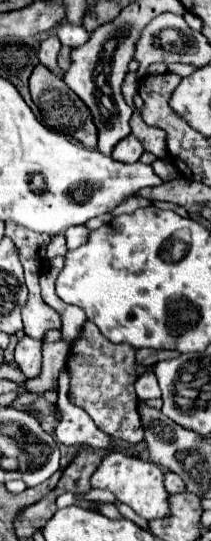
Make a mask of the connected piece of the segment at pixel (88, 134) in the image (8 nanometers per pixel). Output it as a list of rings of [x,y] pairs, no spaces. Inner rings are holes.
[[[37,65],[31,73],[31,79],[29,79],[29,87],[31,87],[31,99],[33,103],[39,107],[41,111],[41,117],[45,121],[47,127],[59,131],[59,133],[65,133],[65,135],[71,135],[75,137],[77,141],[81,141],[85,147],[93,149],[97,147],[97,127],[93,123],[93,117],[91,117],[91,111],[89,107],[63,83],[63,79],[59,79],[53,71],[49,71],[45,65]]]

